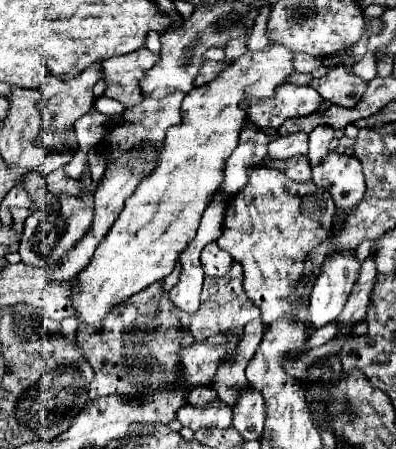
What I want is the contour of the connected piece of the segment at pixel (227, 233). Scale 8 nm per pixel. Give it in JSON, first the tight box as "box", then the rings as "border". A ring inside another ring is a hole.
{"box":[217,166,333,324],"border":[[[257,166],[249,172],[249,184],[229,200],[225,228],[217,244],[227,250],[245,272],[243,288],[261,308],[263,322],[269,324],[285,314],[285,306],[307,306],[295,296],[295,282],[303,278],[307,254],[329,236],[333,228],[333,198],[313,182],[289,180],[283,172]]]}

